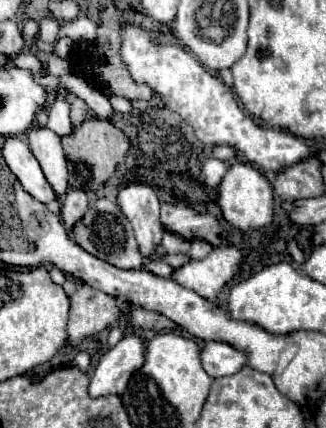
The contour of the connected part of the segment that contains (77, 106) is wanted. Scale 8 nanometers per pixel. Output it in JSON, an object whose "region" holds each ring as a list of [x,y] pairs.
{"region":[[[67,93],[67,103],[69,103],[69,109],[71,109],[71,123],[73,123],[73,127],[77,127],[83,121],[91,119],[89,105],[85,101],[81,101],[79,97],[75,97],[73,93]]]}

